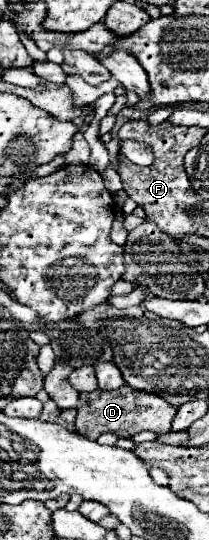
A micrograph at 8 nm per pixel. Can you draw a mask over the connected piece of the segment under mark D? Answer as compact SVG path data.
M128 385L114 389L114 391L90 391L80 393L78 401L78 417L76 417L76 429L86 435L88 439L98 439L102 433L116 433L120 437L132 437L140 431L154 431L158 435L170 431L170 423L176 415L176 407L166 403L160 395L154 393L142 393L134 391Z

